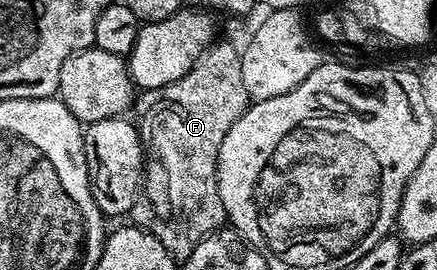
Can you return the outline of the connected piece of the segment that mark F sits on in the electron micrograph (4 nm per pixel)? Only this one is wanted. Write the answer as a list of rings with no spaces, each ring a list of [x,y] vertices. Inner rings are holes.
[[[222,41],[212,43],[193,65],[193,69],[185,73],[185,77],[159,88],[152,99],[155,100],[144,109],[143,116],[137,119],[137,126],[145,144],[146,172],[157,183],[166,176],[167,190],[164,193],[140,190],[129,212],[129,219],[134,226],[153,233],[153,237],[157,237],[157,241],[161,241],[167,251],[186,253],[192,251],[206,235],[220,230],[227,223],[217,181],[217,153],[221,149],[221,141],[225,141],[225,133],[233,129],[233,121],[244,115],[249,106],[245,81],[241,77],[240,48]]]

